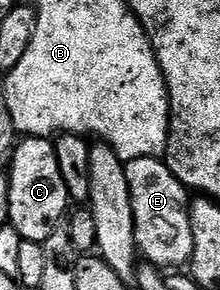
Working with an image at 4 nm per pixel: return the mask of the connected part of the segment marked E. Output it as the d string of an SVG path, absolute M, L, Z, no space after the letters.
M141 157L126 160L129 193L133 201L133 221L135 236L139 246L139 254L146 262L155 264L160 269L183 269L188 266L193 257L193 225L191 224L191 203L188 188L169 170L162 158Z

